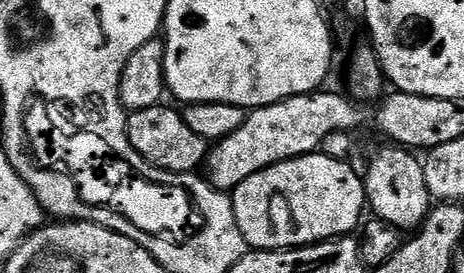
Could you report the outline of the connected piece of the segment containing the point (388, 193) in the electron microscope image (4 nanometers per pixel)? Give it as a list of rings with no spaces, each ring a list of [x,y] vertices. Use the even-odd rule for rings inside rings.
[[[398,146],[388,147],[377,149],[367,164],[367,172],[363,176],[367,208],[374,219],[389,222],[389,226],[411,234],[427,221],[433,207],[433,199],[425,182],[424,161],[414,151]]]

